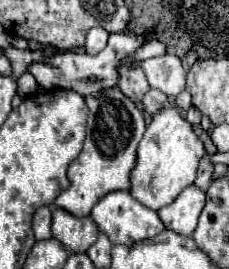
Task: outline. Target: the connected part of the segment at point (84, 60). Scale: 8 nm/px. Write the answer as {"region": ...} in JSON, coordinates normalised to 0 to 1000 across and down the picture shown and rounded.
{"region":[[[493,123],[476,138],[467,175],[424,197],[415,212],[389,197],[328,197],[328,190],[188,190],[188,227],[135,234],[118,249],[118,271],[135,271],[170,323],[231,331],[266,323],[293,338],[328,338],[362,361],[441,361],[450,338],[485,331],[520,301],[520,249],[546,234],[563,204],[581,204],[624,160],[642,152],[642,130],[581,130],[581,123]]]}

